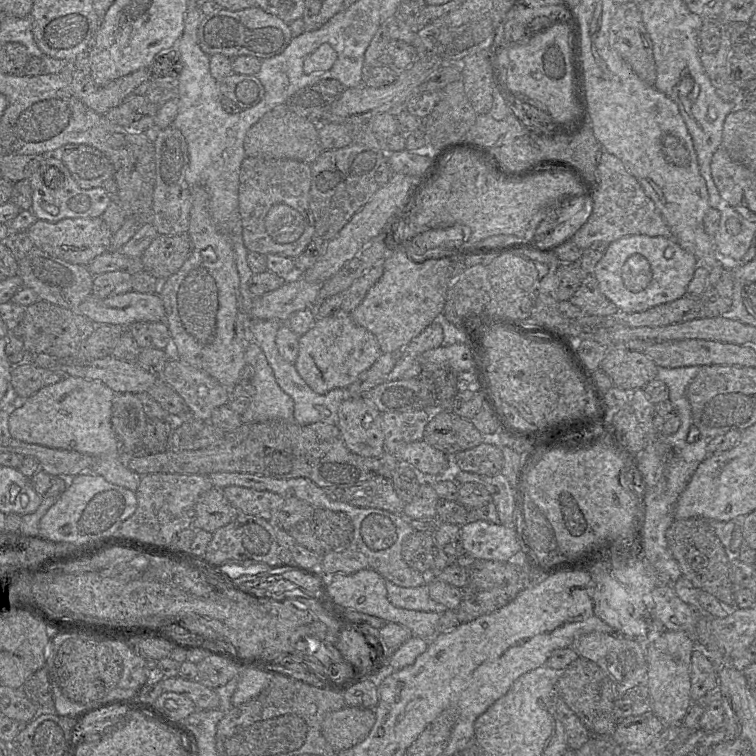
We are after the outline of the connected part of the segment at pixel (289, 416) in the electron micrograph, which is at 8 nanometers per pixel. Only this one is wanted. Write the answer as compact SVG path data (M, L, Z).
M249 337L249 342L246 346L245 361L254 368L255 373L250 380L252 381L256 392L251 397L249 407L241 414L242 424L263 422L272 419L295 421L293 399L278 385L264 351L251 337Z

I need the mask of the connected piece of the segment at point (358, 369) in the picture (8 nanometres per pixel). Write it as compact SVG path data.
M349 314L317 317L308 332L299 337L299 352L295 368L307 385L323 395L337 388L348 388L382 355L376 337L357 325Z

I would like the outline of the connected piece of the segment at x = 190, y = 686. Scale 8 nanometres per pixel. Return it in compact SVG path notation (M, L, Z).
M181 677L164 678L161 686L163 692L187 695L197 710L216 710L219 707L220 700L215 690L196 680L186 680Z

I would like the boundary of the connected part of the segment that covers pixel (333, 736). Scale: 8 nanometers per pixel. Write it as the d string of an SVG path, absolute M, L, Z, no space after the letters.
M346 705L325 715L321 732L327 742L338 752L364 740L375 721L374 709L360 709Z

